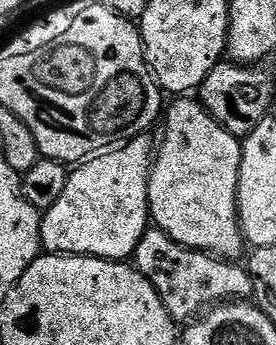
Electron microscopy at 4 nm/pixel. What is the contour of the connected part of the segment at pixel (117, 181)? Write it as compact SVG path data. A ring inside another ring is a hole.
M140 135L110 151L104 151L72 168L65 191L42 214L41 239L47 253L103 257L126 262L134 258L137 243L149 228L147 188L151 182L153 141Z

